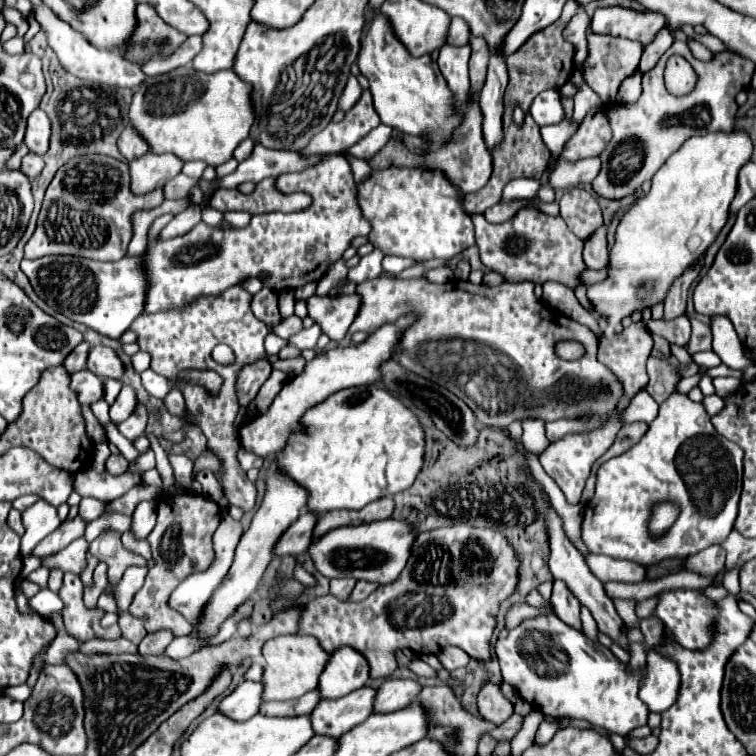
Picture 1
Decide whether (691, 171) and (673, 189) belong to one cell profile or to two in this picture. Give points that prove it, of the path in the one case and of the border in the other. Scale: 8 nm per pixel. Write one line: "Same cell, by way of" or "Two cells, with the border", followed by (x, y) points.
Same cell, by way of (683, 182)

